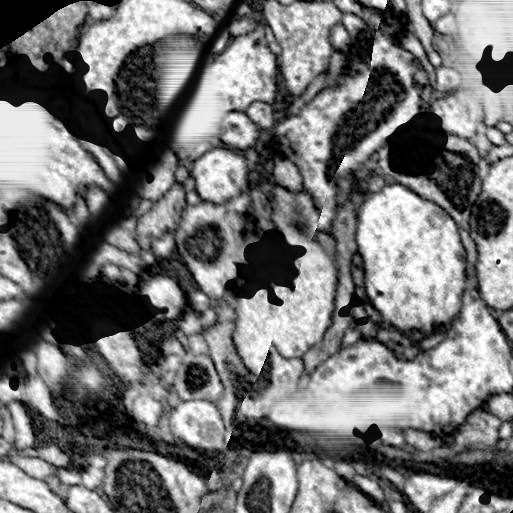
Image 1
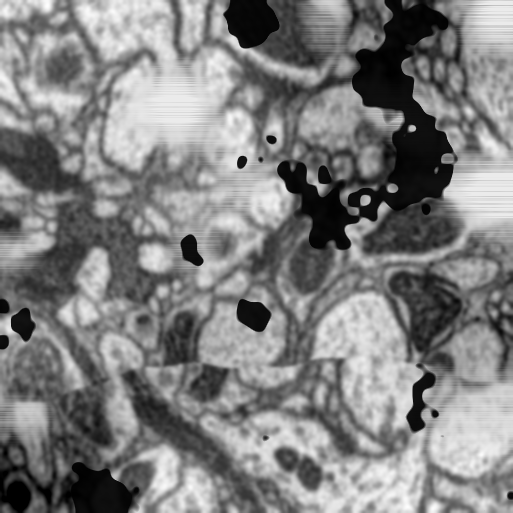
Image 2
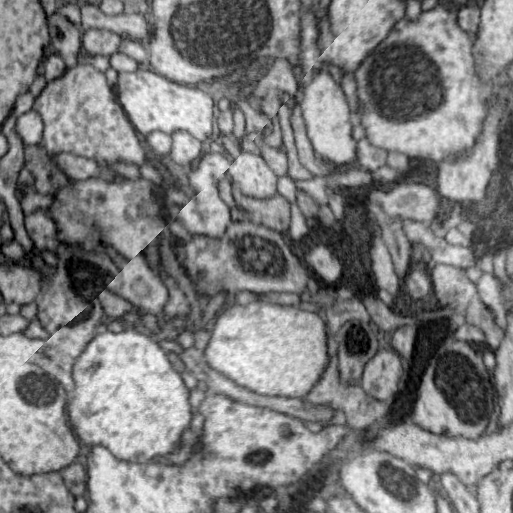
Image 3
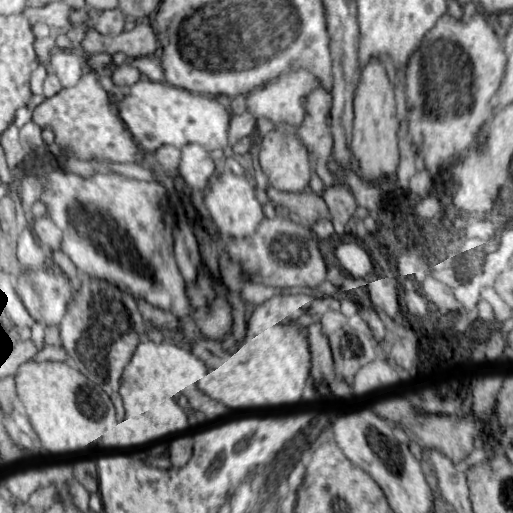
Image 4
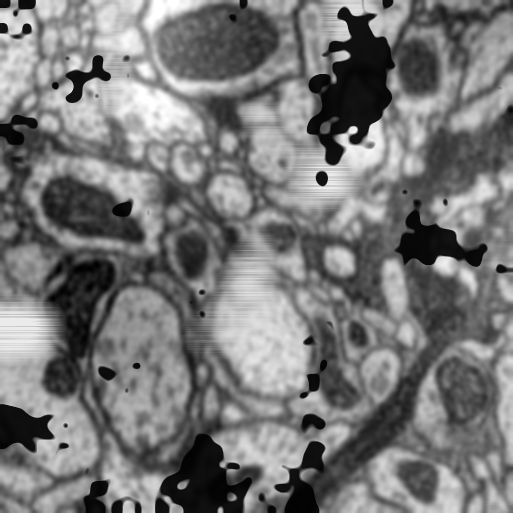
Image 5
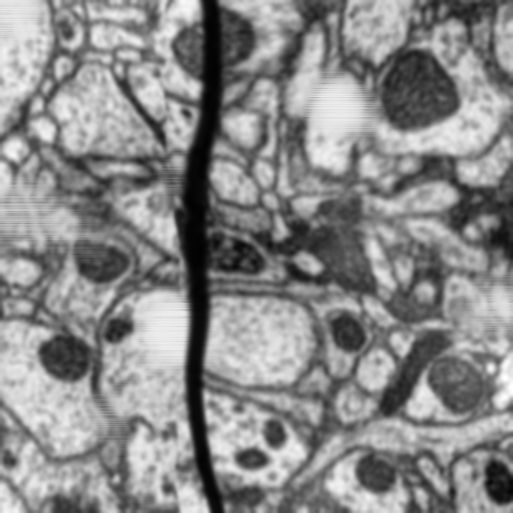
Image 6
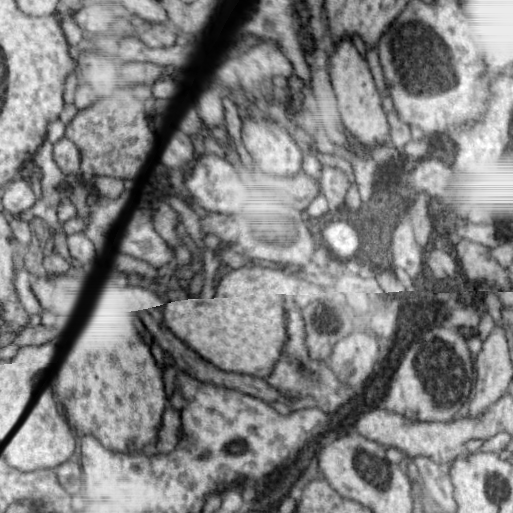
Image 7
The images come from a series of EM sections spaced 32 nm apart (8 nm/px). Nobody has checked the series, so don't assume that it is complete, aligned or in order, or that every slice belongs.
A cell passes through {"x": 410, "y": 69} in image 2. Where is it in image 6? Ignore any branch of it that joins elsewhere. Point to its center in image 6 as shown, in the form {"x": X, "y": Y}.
{"x": 95, "y": 115}

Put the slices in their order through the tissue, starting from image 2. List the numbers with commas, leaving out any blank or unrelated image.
2, 5, 1, 4, 7, 3, 6

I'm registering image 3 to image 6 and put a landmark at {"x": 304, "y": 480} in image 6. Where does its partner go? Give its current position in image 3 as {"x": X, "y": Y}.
{"x": 317, "y": 474}

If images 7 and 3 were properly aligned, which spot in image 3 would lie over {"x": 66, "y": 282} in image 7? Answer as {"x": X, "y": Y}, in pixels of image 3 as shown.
{"x": 25, "y": 269}

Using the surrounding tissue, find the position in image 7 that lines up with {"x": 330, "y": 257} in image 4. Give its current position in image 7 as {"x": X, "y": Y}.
{"x": 318, "y": 236}

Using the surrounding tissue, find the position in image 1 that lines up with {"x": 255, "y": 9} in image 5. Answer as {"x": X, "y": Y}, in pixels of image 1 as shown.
{"x": 115, "y": 76}

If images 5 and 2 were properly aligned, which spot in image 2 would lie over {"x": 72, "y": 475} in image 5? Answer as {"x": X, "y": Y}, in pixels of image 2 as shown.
{"x": 458, "y": 475}

